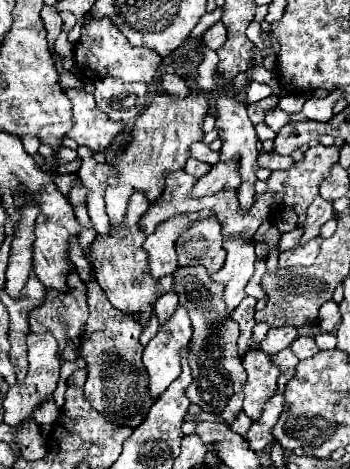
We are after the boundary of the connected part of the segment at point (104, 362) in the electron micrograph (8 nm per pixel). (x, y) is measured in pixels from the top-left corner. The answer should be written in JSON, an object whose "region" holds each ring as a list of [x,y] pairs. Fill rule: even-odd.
{"region":[[[74,236],[70,238],[68,248],[70,248],[70,260],[74,262],[76,272],[80,274],[82,282],[88,288],[86,296],[88,296],[90,316],[84,326],[82,348],[80,348],[80,356],[84,358],[86,368],[88,368],[84,396],[96,412],[100,412],[102,416],[106,416],[108,420],[116,424],[122,424],[134,430],[138,424],[142,424],[142,420],[146,420],[146,412],[156,402],[148,392],[146,368],[142,368],[144,346],[138,340],[138,336],[142,334],[140,316],[122,312],[110,304],[102,288],[98,288],[94,274],[90,270],[90,262],[86,260],[84,250],[80,248],[78,240],[74,240]]]}

